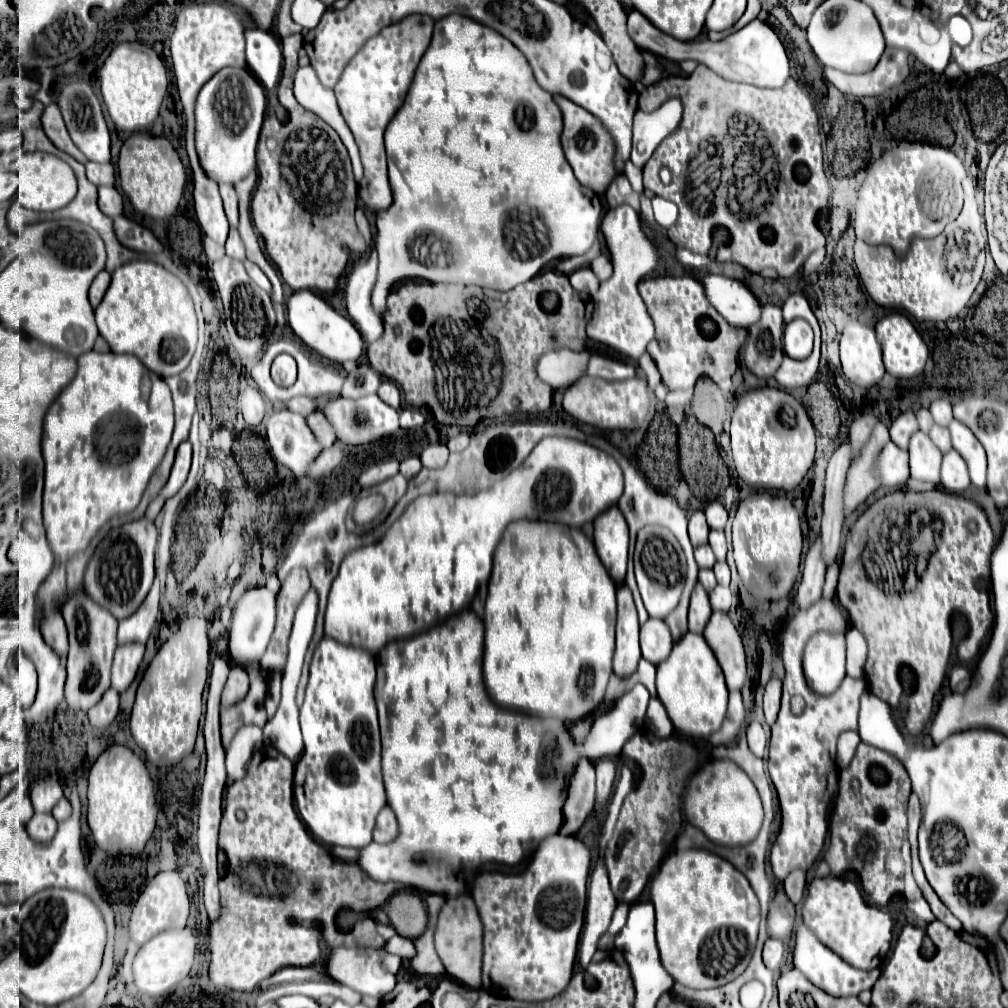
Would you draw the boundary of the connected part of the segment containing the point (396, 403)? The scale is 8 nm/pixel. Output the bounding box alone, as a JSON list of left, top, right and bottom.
[378,380,400,408]

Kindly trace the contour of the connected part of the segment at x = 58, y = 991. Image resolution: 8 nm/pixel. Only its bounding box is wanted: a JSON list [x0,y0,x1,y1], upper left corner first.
[18,888,106,1006]

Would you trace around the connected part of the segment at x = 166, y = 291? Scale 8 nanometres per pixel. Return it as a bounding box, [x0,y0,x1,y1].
[96,262,198,378]

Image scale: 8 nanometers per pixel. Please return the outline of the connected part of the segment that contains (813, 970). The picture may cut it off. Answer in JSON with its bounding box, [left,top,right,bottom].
[794,924,880,996]

